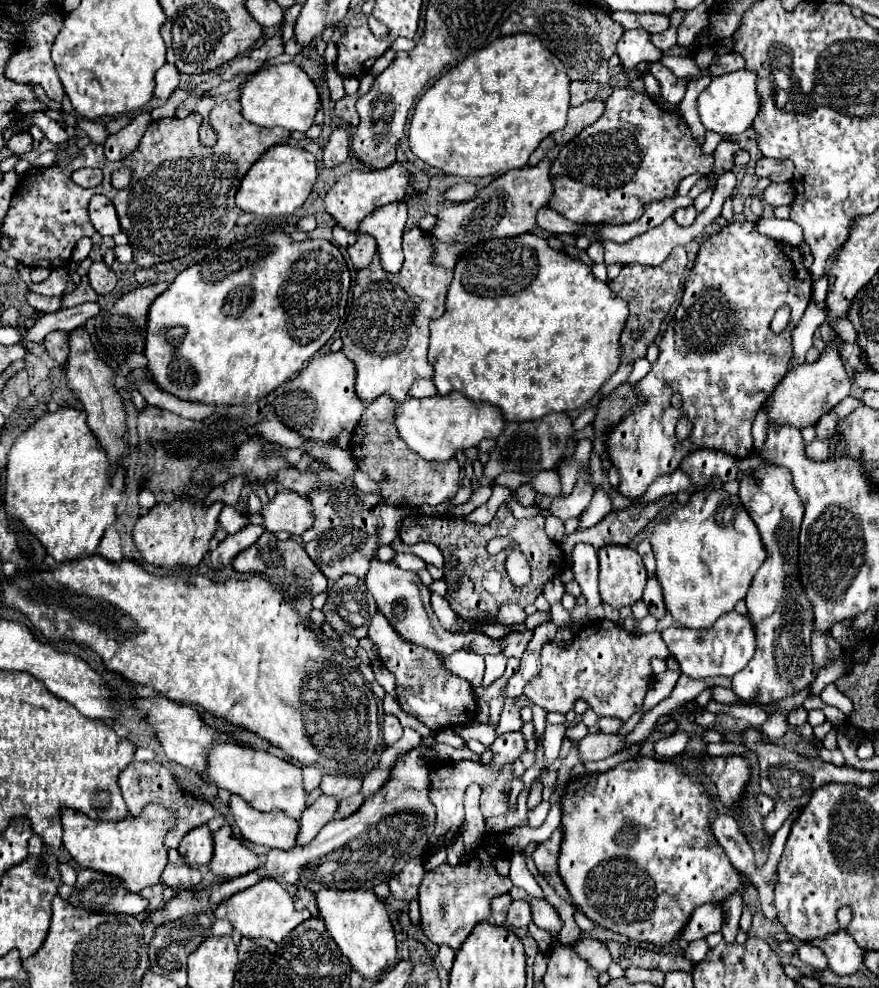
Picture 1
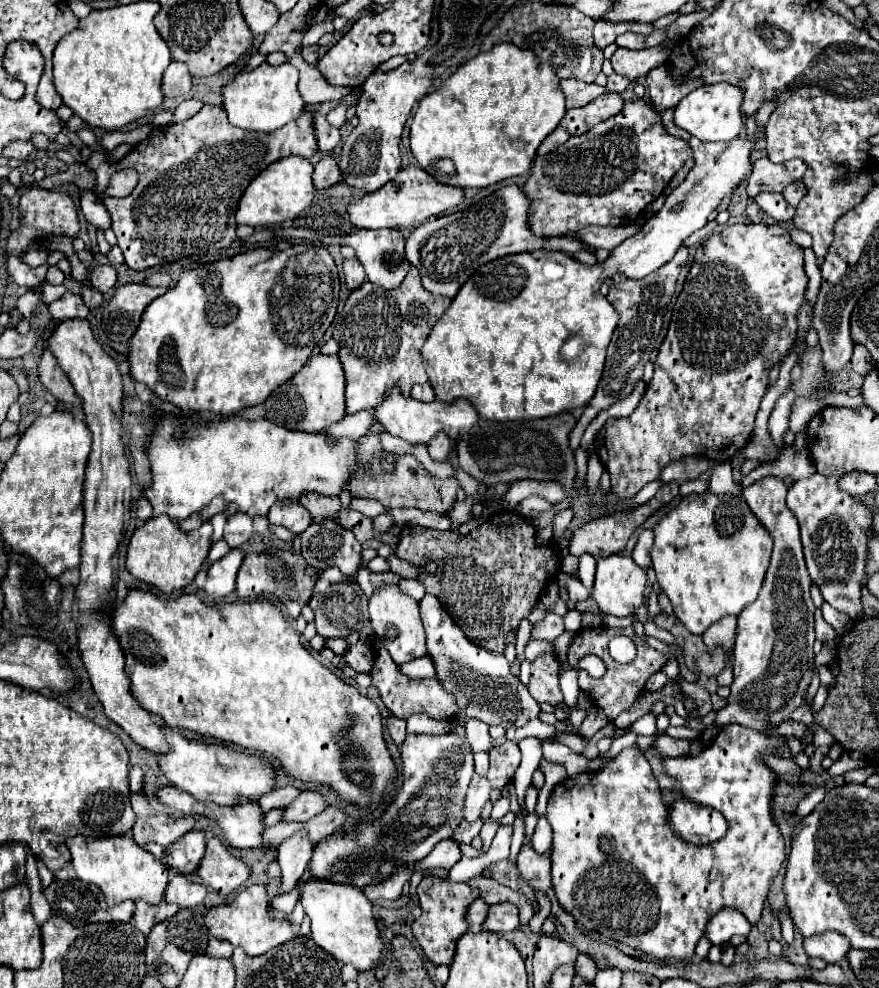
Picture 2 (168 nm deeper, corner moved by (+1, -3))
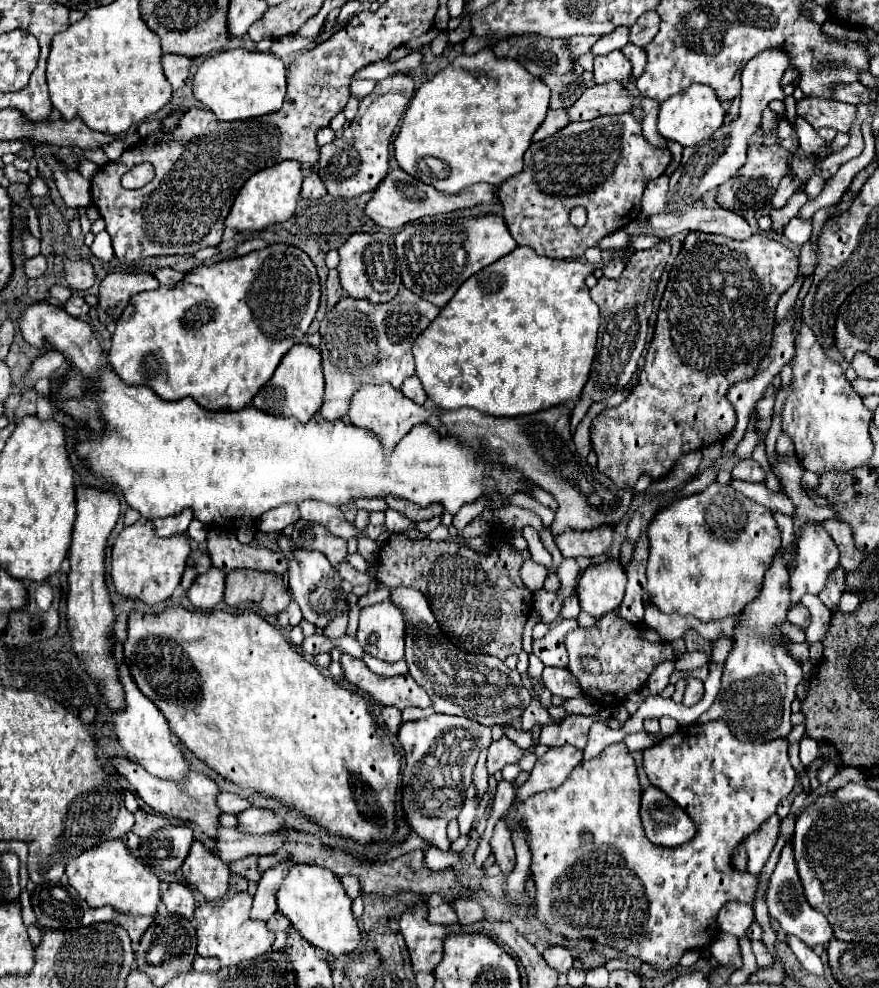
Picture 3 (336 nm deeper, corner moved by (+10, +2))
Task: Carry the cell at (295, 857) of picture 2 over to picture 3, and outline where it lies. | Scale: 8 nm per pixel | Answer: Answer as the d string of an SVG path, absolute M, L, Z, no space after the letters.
M280 863L278 867L268 869L262 879L258 881L258 889L254 893L254 905L252 905L252 919L268 921L276 913L276 891L286 877L290 869L290 863Z

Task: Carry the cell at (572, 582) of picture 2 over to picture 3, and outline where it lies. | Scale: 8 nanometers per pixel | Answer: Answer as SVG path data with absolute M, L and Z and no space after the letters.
M576 595L566 597L564 603L562 603L562 611L560 611L560 615L562 615L564 619L574 619L578 613L580 613L580 605L578 605Z

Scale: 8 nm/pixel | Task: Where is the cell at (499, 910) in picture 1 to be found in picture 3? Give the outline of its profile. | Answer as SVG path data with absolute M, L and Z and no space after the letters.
M442 903L438 907L428 907L428 917L426 917L430 923L456 923L456 915L454 915L454 909L448 905L448 903Z

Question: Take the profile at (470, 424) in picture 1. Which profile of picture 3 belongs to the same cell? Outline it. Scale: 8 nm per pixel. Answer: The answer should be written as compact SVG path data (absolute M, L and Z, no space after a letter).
M364 385L354 393L354 397L350 399L350 407L348 407L350 423L372 431L386 449L394 447L412 425L424 423L432 413L436 413L436 407L416 405L414 401L410 401L402 391L394 389L392 385Z

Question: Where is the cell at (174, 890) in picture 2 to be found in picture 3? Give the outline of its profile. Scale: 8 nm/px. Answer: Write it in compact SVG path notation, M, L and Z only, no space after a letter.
M170 883L168 889L162 893L162 903L166 905L166 909L174 915L192 919L194 917L194 895L192 889L188 889L182 883Z

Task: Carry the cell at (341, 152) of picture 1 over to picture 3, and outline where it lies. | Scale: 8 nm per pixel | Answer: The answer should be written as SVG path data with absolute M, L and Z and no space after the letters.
M314 173L312 177L308 177L308 179L304 179L304 185L302 185L302 193L300 193L300 197L316 201L316 199L320 199L322 195L326 195L326 187L322 185L322 181L318 179L316 173Z

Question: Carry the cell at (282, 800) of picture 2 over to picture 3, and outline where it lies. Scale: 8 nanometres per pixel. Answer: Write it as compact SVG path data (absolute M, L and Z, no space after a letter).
M218 793L216 805L222 813L240 813L250 807L250 801L242 799L238 795L232 795L232 793Z

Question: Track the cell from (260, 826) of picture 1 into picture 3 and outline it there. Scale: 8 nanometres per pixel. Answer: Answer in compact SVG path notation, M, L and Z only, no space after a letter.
M112 757L112 765L114 765L116 773L120 773L134 787L136 795L142 799L144 805L148 805L156 813L164 813L166 817L190 821L190 823L198 825L208 837L216 837L218 827L220 827L218 825L220 811L216 807L218 785L210 777L206 777L204 773L190 771L182 783L174 783L174 781L162 781L158 777L152 777L146 769L142 769L142 765L138 765L126 757Z

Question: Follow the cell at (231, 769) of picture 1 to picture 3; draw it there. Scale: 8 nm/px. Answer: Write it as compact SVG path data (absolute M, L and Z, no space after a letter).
M126 663L118 667L118 679L122 683L124 697L126 697L126 707L112 713L114 731L116 731L120 747L126 751L128 759L140 763L150 775L158 779L166 779L166 781L176 781L176 783L182 781L186 773L190 771L190 765L186 763L182 751L176 745L172 745L172 739L170 739L172 733L164 715L160 713L160 709L154 707L150 699L146 699L142 691L138 691L138 687L134 685L134 679L130 677L130 671L126 669Z

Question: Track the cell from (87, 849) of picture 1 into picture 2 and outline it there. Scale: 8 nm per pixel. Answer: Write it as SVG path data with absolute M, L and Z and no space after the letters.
M129 834L109 838L75 836L67 838L67 848L71 852L71 864L77 872L77 878L99 886L109 906L121 904L125 900L145 900L149 904L163 900L165 886L169 882L169 866L157 860L151 852L137 846Z

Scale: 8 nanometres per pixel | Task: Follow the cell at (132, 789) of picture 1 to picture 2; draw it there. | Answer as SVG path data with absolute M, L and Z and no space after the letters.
M143 788L139 792L131 792L131 806L137 816L137 822L131 830L131 834L139 846L145 846L149 842L157 842L161 846L171 846L171 842L179 840L183 834L187 834L189 830L195 828L193 816L173 818L163 812L151 810L149 798Z

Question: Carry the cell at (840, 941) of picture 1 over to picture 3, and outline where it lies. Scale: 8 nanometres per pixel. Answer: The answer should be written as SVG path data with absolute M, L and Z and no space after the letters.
M786 841L786 845L782 847L778 865L776 865L774 873L770 875L768 891L766 891L766 905L768 905L770 917L780 923L780 927L784 929L784 933L798 937L808 947L828 945L828 941L832 939L830 923L826 921L826 917L822 913L818 913L816 909L812 909L810 903L804 897L804 889L802 889L802 883L800 883L800 875L798 875L798 869L796 869L794 851L792 851L792 843L790 841Z

